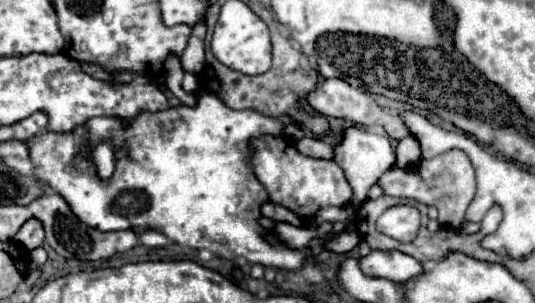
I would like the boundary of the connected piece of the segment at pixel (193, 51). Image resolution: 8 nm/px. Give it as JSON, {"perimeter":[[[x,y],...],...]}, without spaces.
{"perimeter":[[[205,16],[199,22],[195,22],[191,26],[191,30],[193,32],[187,42],[187,50],[183,50],[183,54],[181,54],[181,64],[183,64],[183,70],[197,74],[201,70],[201,64],[205,62],[205,52],[203,52],[203,40],[205,40],[205,32],[207,32]]]}

